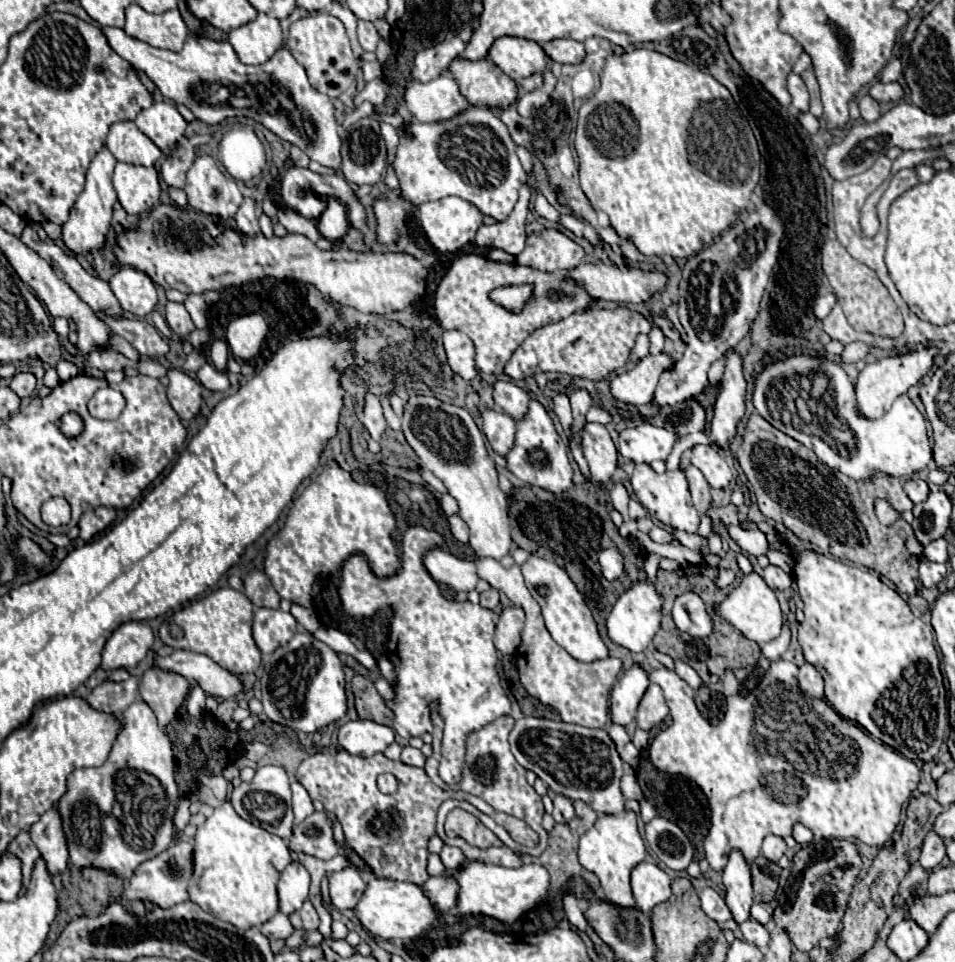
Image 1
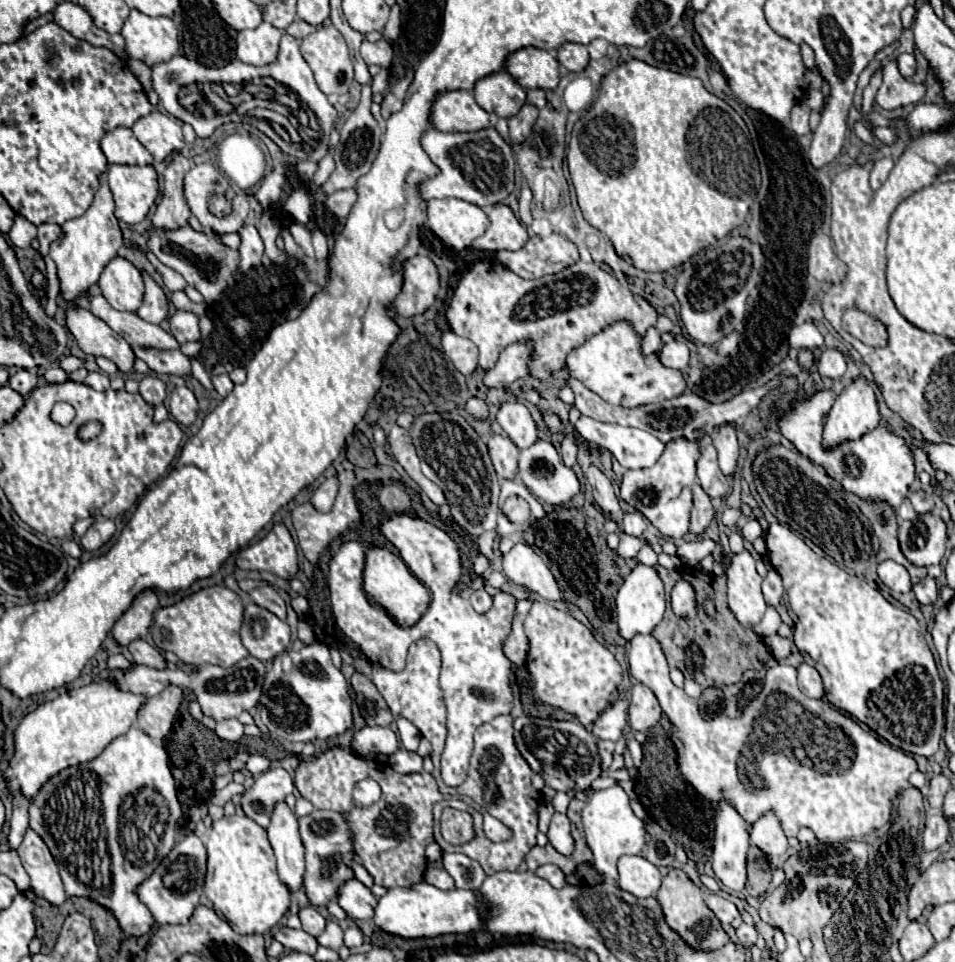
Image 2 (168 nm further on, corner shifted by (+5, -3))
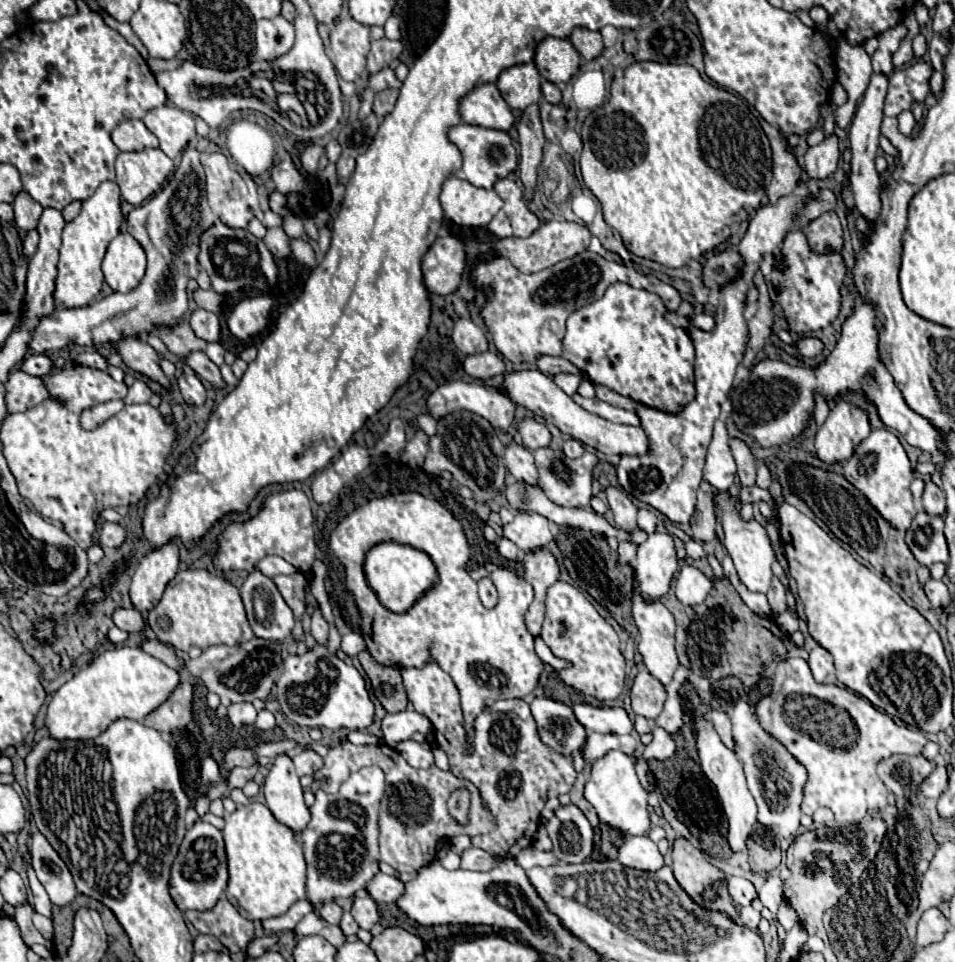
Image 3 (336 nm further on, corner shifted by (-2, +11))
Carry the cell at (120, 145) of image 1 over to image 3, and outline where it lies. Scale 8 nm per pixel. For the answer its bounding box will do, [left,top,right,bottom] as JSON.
[112,119,158,151]

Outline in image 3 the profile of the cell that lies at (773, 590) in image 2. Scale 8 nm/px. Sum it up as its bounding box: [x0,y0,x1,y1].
[766,577,786,615]

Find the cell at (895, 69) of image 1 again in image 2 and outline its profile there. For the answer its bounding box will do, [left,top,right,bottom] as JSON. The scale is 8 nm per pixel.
[897,55,915,77]

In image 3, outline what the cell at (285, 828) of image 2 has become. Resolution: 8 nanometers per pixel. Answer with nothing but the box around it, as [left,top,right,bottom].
[264,753,310,835]

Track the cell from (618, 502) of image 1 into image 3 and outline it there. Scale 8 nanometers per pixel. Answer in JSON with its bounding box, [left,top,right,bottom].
[618,541,637,565]

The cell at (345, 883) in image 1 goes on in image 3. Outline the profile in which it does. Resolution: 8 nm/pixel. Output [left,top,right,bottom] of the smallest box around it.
[366,873,404,903]

